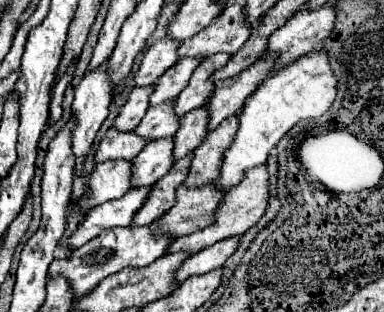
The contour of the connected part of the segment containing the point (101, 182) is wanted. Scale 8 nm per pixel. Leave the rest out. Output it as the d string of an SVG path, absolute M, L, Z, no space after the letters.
M109 160L97 164L95 172L87 180L87 194L79 200L77 208L87 210L107 200L117 200L129 192L129 166L131 160Z

